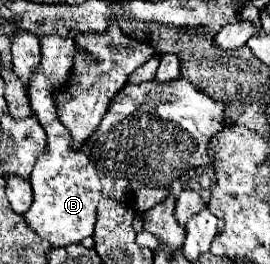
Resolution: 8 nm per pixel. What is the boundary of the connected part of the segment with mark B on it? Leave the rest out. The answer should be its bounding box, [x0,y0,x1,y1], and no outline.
[24,35,228,247]

